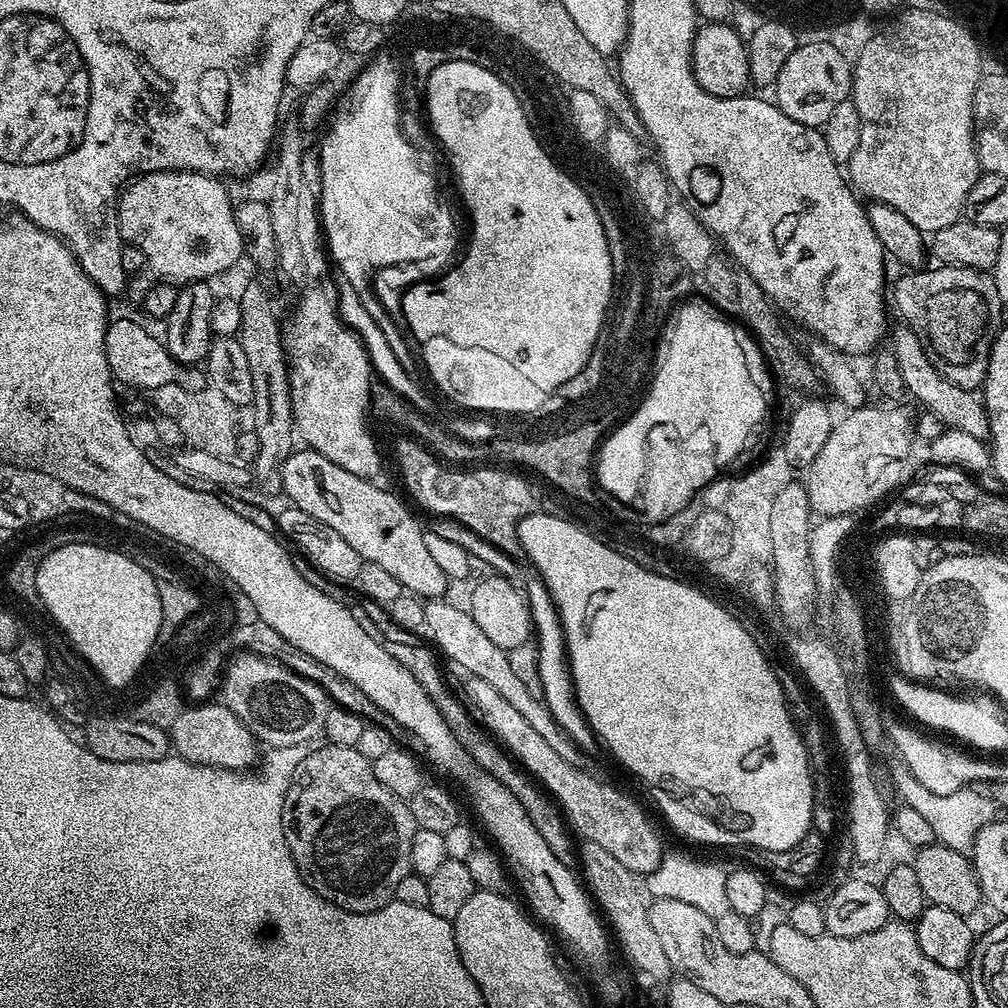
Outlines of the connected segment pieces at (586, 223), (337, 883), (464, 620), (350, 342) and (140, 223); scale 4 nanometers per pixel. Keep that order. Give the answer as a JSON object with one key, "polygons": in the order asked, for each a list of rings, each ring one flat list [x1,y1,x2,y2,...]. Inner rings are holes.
{"polygons":[[[448,58,438,63,436,69,428,76,427,119,435,139,444,143,448,156,452,159,452,168,460,179,460,192,464,195,464,204,472,215,472,237,468,240,468,249,460,260,460,265,449,267,443,274,423,283,413,285,401,300,403,323,408,324,407,331,416,335,416,340,423,342,427,336,442,334,465,340,467,344,490,346,497,354,506,354,506,359,516,363,531,380,547,387,560,388,568,379,583,369,600,336,601,328,609,311,608,299,614,296,611,254,608,249,607,236,604,233,605,221,594,203,593,197,540,144,540,136,533,131,524,116,521,97,515,96,508,81,500,79,489,68,466,61,463,58]],[[325,743,323,747,306,753,297,762,296,769,291,769,291,782,284,795,284,809,282,810,282,826,286,834,286,842,290,846,290,854,298,866,300,875,319,896,334,902,334,906,345,908,347,912,373,912,382,906,392,903,398,890,398,882,412,872,410,842,414,842,414,834,417,829,416,823,410,814,407,803,399,800,394,794,390,794,390,790,386,790,386,786,382,786,382,782,378,782,378,778,374,778,372,761,362,758,362,754,358,754,356,747,347,748,346,746,334,746,329,743]],[[437,598,424,605,428,636,433,640,431,643,435,645,438,652,440,647,439,655,449,656,458,667,465,668,469,672,467,674,469,677,494,686,494,690,498,690,498,694,502,694,502,698,506,698,506,702,510,702,510,706,514,706,514,710,518,710,518,714,522,714,522,718,530,722,531,728,545,740,550,750,554,750,554,754,558,754,558,758,566,758,566,762,570,762,570,766,575,768,584,768,585,753,581,752,578,745,565,734,562,726,558,726,558,722,544,705,543,699,534,698,527,692,526,686,511,670,507,651,494,646,494,642,486,638,486,634,479,629,478,622,474,622,471,611,467,607,459,608,458,605,447,604,446,601,447,599]],[[335,283,308,288,301,294,283,339,291,373,293,422,299,439,304,439,311,451,330,458,334,466,375,481,380,472,380,448,368,429,374,371,363,341,340,316]],[[145,172,137,176,121,191,116,206,116,221,120,224,121,241,133,244,140,248,142,255,148,259,152,272,156,278,163,278,168,282,191,282,194,280,211,281,211,276,232,268,239,262,240,256,245,255,246,245,244,235,236,225,234,200,228,197,221,181,215,176,208,176,205,172],[168,200,176,200,176,220,168,217,168,212,160,208,151,212,148,208,156,208]]]}

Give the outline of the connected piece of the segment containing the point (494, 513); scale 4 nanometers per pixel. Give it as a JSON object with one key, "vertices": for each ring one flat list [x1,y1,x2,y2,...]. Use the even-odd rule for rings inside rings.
{"vertices":[[415,439,400,440,396,444,396,460,400,463,400,472,404,475,404,484,408,492,424,508,432,512,441,512,444,516,453,516,460,524,465,524,476,536,481,536,488,544,493,544,500,552,505,552,512,560,525,559,524,547,520,541,520,523,530,514,510,514,510,508,502,506,502,492,488,492,488,466,476,466,471,469,474,478,482,486,444,486,444,482,428,482,428,459,430,452,423,443]]}

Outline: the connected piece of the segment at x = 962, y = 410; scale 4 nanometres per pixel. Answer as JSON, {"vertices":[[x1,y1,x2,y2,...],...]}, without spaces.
{"vertices":[[898,324,898,327,896,325,893,327,890,340,891,336,890,350,897,362,907,393,910,396,913,395,922,404,921,407,939,417,948,428,962,430,963,433,971,434,974,438,989,441,991,428,983,401,971,389,954,386,941,375,930,362,920,341,919,333,915,329,905,324]]}

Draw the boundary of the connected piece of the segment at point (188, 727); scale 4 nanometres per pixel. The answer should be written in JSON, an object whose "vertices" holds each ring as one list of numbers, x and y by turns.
{"vertices":[[200,702,195,706,185,707,179,714,178,720,170,729,170,744,175,755,181,760,189,760,192,764,201,764,207,768,223,768,225,770,248,770,252,763,255,765,258,741,255,736,242,726,242,722,222,702]]}

